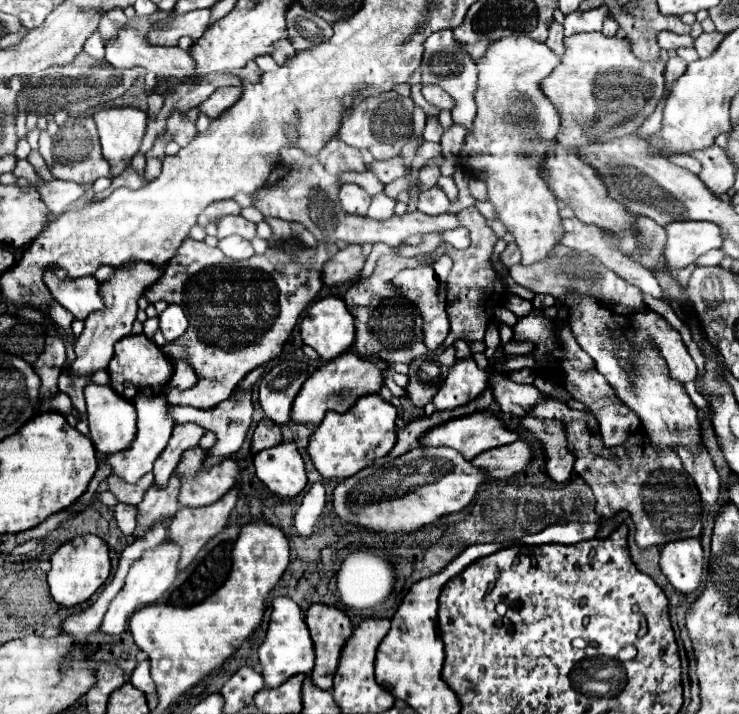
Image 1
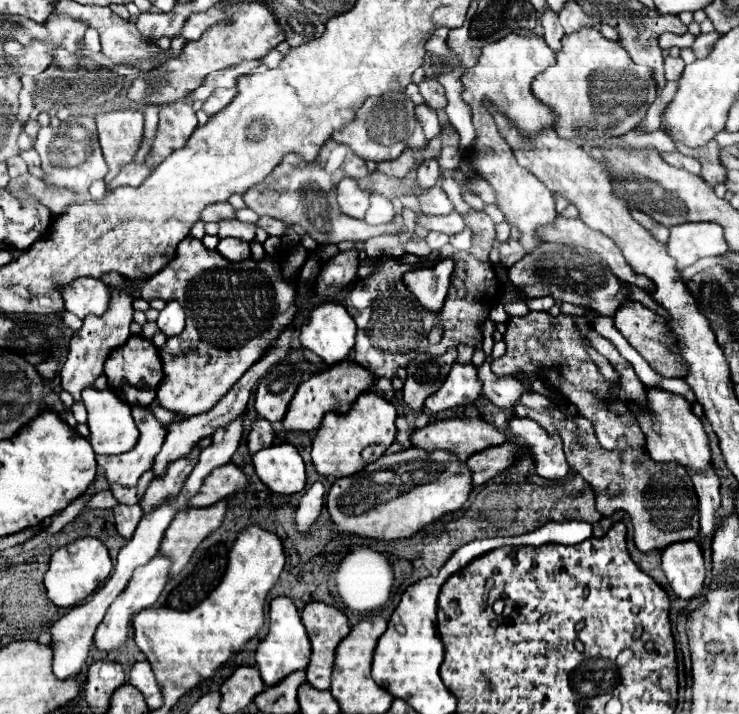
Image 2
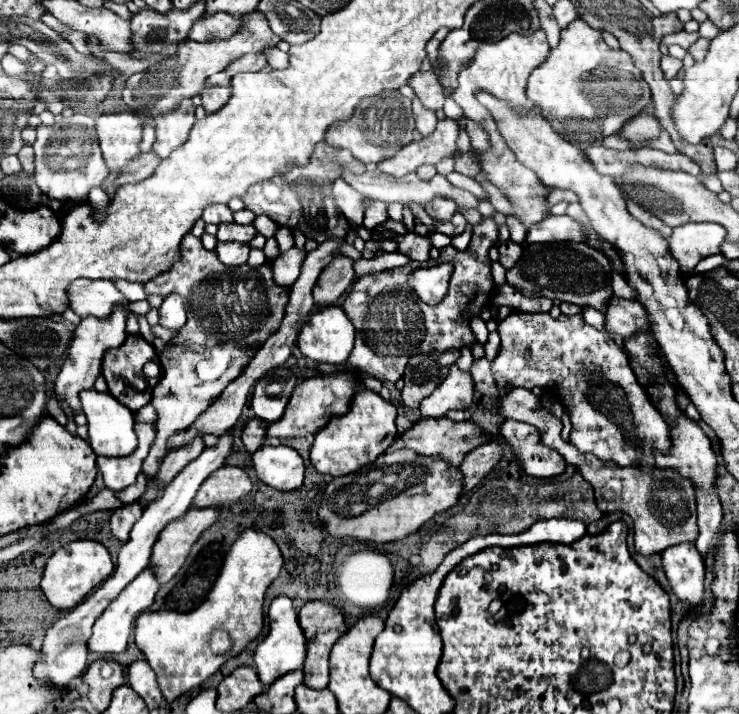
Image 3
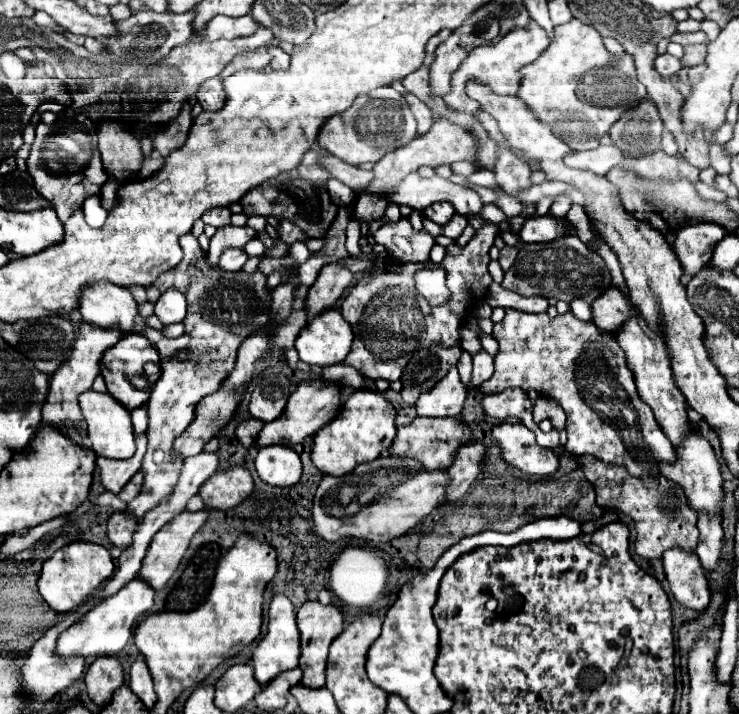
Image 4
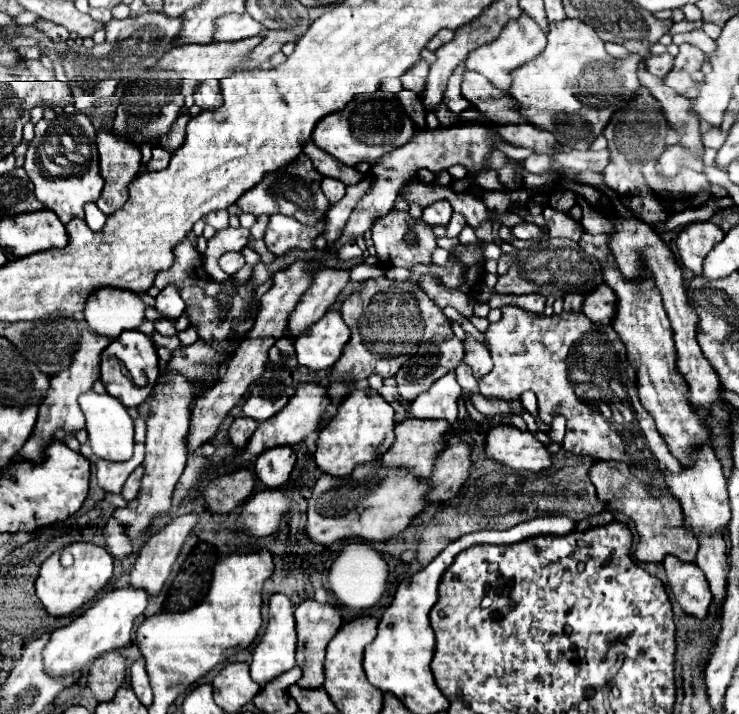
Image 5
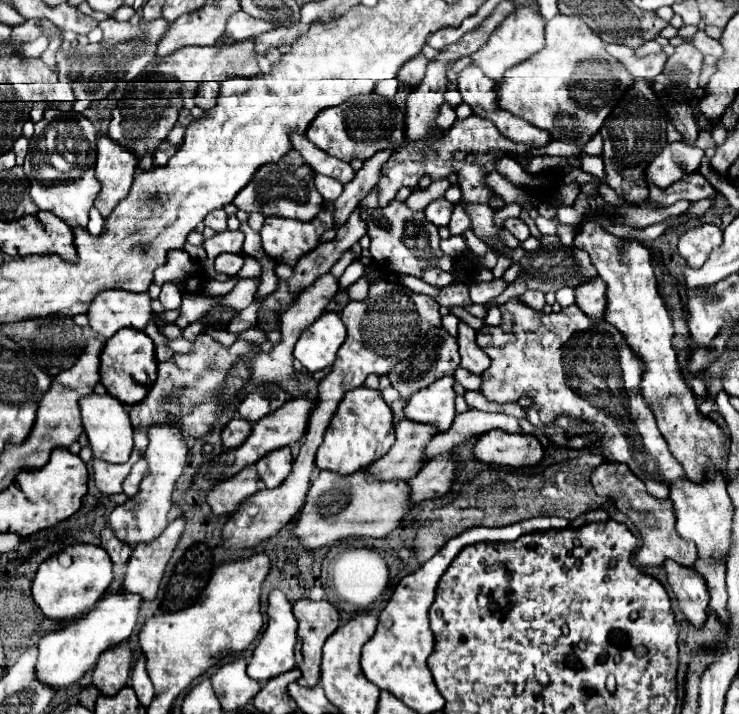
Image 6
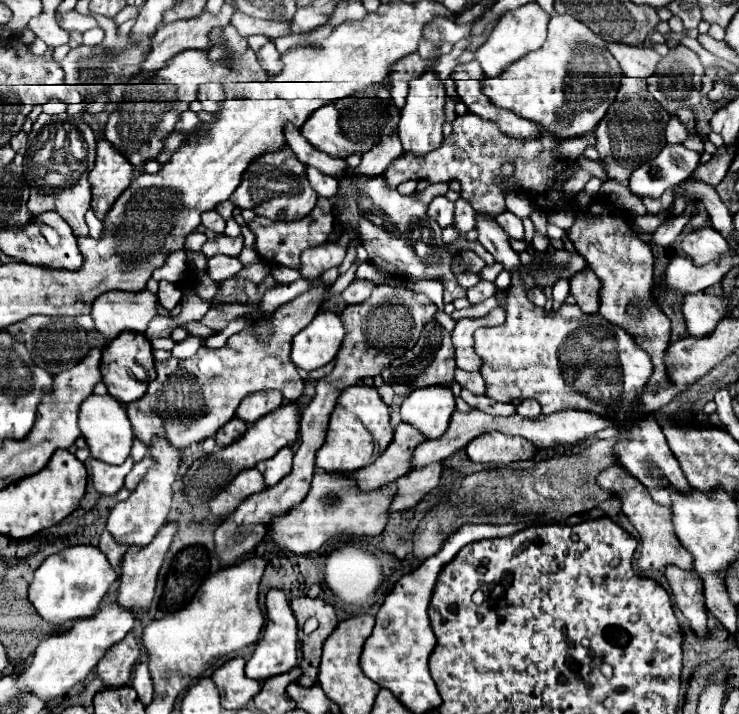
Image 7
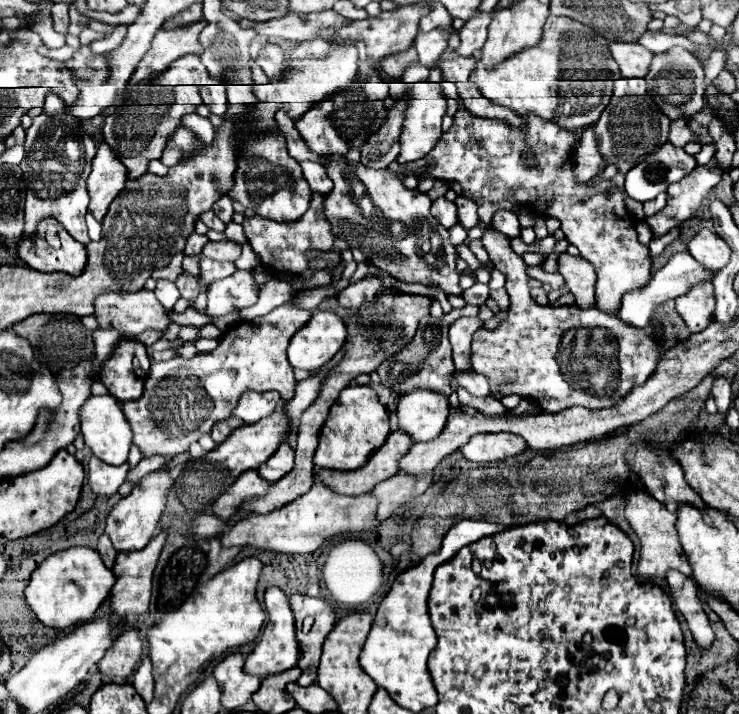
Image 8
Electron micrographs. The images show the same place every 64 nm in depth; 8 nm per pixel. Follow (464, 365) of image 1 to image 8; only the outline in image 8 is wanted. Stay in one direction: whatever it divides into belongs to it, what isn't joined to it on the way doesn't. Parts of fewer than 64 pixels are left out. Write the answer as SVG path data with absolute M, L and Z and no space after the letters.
M414 390L404 394L396 408L398 426L406 430L416 442L434 440L440 436L450 414L448 396L428 390Z

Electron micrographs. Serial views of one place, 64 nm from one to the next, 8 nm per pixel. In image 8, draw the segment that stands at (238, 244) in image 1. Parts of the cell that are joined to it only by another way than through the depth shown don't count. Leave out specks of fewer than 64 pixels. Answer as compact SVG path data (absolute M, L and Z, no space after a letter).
M202 258L200 268L202 268L200 278L202 278L206 284L212 284L214 280L228 278L228 276L232 276L232 274L238 270L238 268L234 266L234 262L216 262L216 260L208 260L208 258Z

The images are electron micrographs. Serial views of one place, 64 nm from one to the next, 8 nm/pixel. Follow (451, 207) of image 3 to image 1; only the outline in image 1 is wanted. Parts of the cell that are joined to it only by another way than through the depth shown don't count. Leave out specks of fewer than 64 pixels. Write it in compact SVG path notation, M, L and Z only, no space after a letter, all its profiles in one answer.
M434 186L426 192L420 192L420 200L418 200L418 210L424 214L444 214L448 210L448 196L444 194L444 190L440 186Z

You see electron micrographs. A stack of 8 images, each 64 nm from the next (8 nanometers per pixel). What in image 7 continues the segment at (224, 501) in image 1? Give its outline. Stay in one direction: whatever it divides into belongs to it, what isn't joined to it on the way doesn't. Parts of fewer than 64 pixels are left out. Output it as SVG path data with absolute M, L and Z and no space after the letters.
M170 522L156 534L152 544L144 546L144 548L128 548L128 552L124 556L124 562L120 566L120 588L118 588L118 604L120 606L130 608L132 612L142 612L142 610L146 610L150 606L150 602L154 598L158 572L160 572L160 566L164 562L164 556L166 556L168 548L170 548L170 544L174 540L176 528L178 528L178 524Z

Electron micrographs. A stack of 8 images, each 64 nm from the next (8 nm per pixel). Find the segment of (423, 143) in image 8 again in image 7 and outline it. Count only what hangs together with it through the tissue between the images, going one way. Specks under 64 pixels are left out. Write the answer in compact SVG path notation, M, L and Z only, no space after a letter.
M426 70L420 78L410 82L406 106L402 108L402 118L400 118L400 126L398 126L398 136L400 136L406 152L426 154L430 150L436 150L442 144L444 102L446 102L444 82L440 78L436 78L434 70Z

